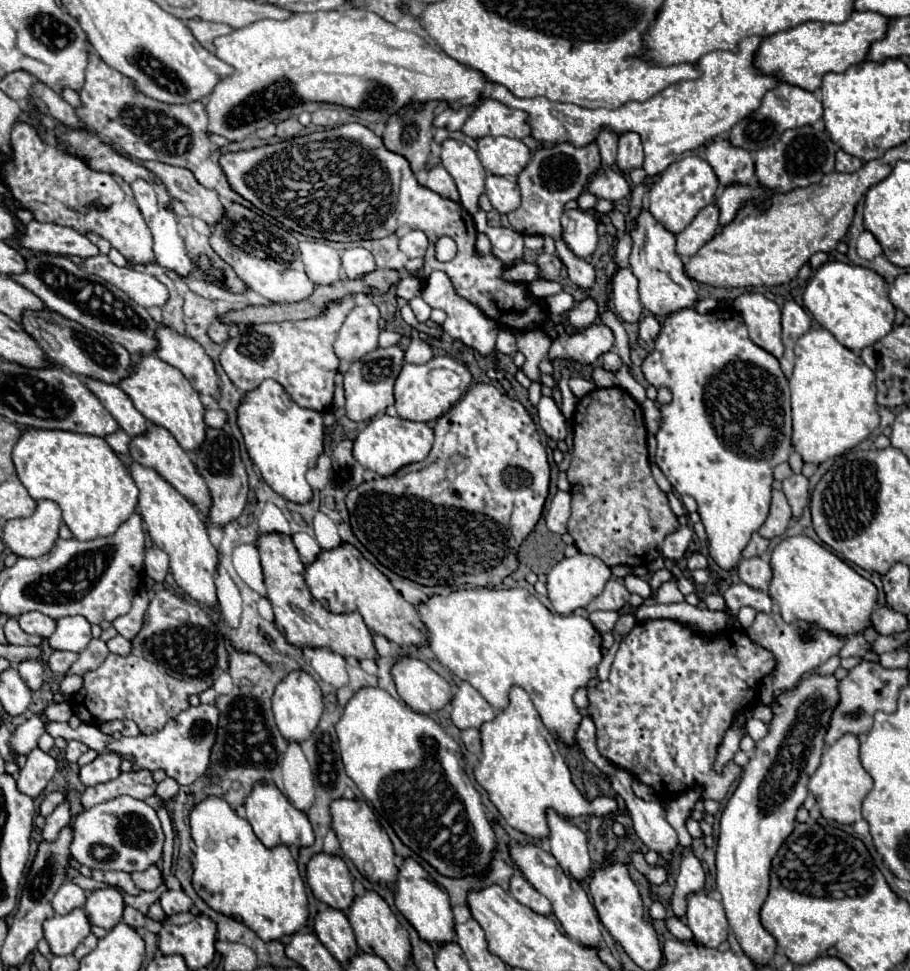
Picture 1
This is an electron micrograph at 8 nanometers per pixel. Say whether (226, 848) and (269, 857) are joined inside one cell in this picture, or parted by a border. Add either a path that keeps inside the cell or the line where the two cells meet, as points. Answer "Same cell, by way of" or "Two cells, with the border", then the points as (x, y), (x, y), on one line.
Same cell, by way of (248, 864)

